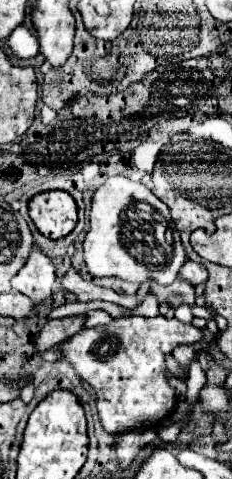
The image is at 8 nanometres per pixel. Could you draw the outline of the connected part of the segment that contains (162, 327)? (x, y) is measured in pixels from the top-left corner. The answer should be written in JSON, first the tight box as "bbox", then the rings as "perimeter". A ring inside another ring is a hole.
{"bbox":[63,315,205,433],"perimeter":[[[129,315],[129,317],[117,317],[109,325],[97,325],[91,329],[83,329],[71,339],[63,341],[63,359],[67,359],[77,373],[95,389],[97,393],[97,409],[101,423],[107,433],[127,433],[135,429],[157,429],[175,409],[175,389],[169,385],[169,375],[165,369],[165,357],[171,355],[175,347],[183,345],[195,345],[205,339],[205,331],[181,323],[175,317],[167,319],[165,315],[157,317],[143,317],[143,315]]]}

